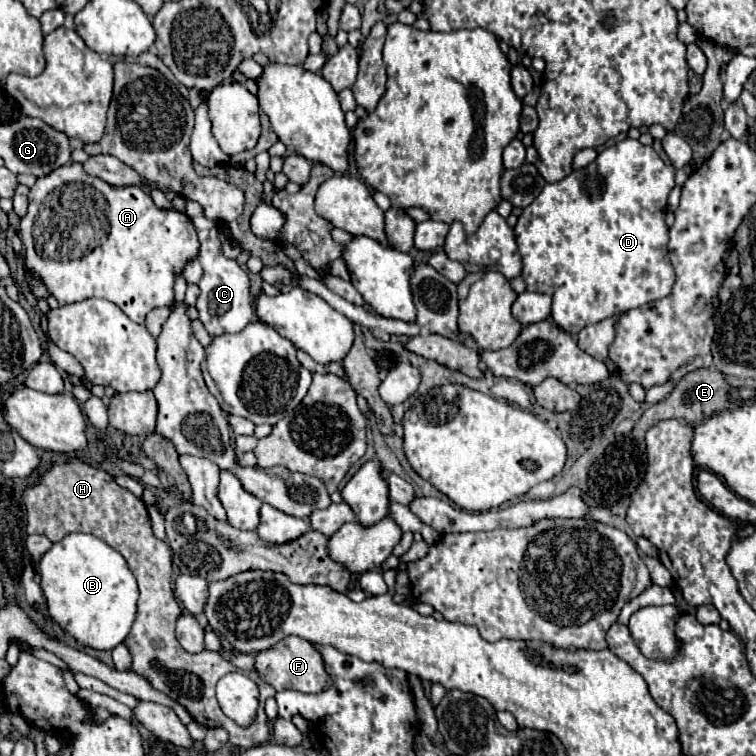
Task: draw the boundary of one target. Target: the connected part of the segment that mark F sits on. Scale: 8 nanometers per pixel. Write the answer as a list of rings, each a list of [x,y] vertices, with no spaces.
[[[287,637],[279,641],[275,647],[257,653],[255,657],[255,669],[261,675],[261,679],[269,685],[273,685],[277,691],[295,689],[301,693],[321,693],[329,683],[329,673],[325,671],[325,663],[321,659],[321,653],[315,649],[313,643],[301,639],[301,637]]]

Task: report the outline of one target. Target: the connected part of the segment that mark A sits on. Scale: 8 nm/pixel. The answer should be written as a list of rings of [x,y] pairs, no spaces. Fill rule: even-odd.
[[[69,163],[37,179],[29,191],[29,211],[21,219],[21,241],[27,269],[39,273],[49,293],[61,305],[87,297],[101,297],[119,305],[135,323],[143,323],[151,309],[167,307],[175,301],[175,279],[199,251],[197,231],[185,213],[155,207],[143,187],[111,187],[105,181],[87,175],[81,163]]]

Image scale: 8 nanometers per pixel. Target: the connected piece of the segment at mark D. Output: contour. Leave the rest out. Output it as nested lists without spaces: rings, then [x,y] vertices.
[[[625,139],[601,151],[591,165],[573,171],[559,183],[547,183],[539,197],[523,209],[515,225],[515,239],[523,257],[521,277],[529,291],[551,295],[551,319],[563,331],[577,335],[591,323],[669,295],[675,271],[667,257],[669,229],[665,217],[668,196],[675,187],[675,171],[673,165],[661,161],[653,147]]]

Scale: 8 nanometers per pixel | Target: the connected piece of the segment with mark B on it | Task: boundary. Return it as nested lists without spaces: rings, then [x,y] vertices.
[[[71,533],[43,555],[39,573],[51,619],[81,645],[103,651],[125,641],[135,621],[139,589],[121,553],[93,535]]]

